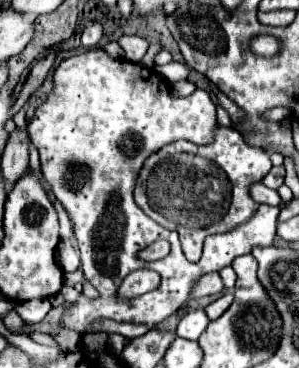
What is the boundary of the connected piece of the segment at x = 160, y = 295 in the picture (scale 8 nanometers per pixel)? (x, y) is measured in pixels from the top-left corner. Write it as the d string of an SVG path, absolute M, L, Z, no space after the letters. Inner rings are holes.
M92 49L92 51L94 53L88 51L88 53L68 57L58 65L58 69L54 73L54 89L52 89L48 101L36 109L34 117L28 123L30 139L38 147L41 173L48 181L50 189L54 191L56 199L64 205L64 209L68 211L68 215L72 219L74 233L78 239L82 269L84 269L88 281L94 287L98 287L98 291L100 291L98 299L76 299L68 309L64 309L64 313L60 317L60 325L64 329L74 329L82 337L88 333L94 333L92 325L94 325L94 321L100 321L100 319L112 319L112 321L122 323L148 323L150 327L162 323L166 317L170 317L182 305L186 305L196 281L202 275L212 273L212 271L220 271L222 267L230 265L234 261L234 257L250 253L250 247L254 247L254 245L274 243L276 221L278 221L278 211L280 211L278 207L260 205L258 215L254 215L254 219L242 223L234 231L206 237L204 255L202 255L200 263L186 261L186 257L180 249L178 233L164 229L162 225L154 223L146 213L142 213L142 209L134 203L132 193L134 193L136 177L142 169L142 163L154 151L158 151L158 147L164 147L166 143L174 143L178 139L188 139L196 145L206 145L212 141L214 129L216 129L216 105L212 103L210 93L204 89L196 89L188 97L174 97L168 89L168 81L164 77L160 77L156 73L156 69L148 69L140 63L132 63L132 61L124 61L124 59L112 59L106 53L100 53L100 49ZM158 239L166 239L172 245L172 251L164 259L148 263L148 261L142 261L136 257L136 253L140 249L144 249L146 245L154 243ZM142 267L154 269L156 273L160 273L158 289L144 293L136 299L118 299L118 287L120 287L122 279L128 273L142 269Z

